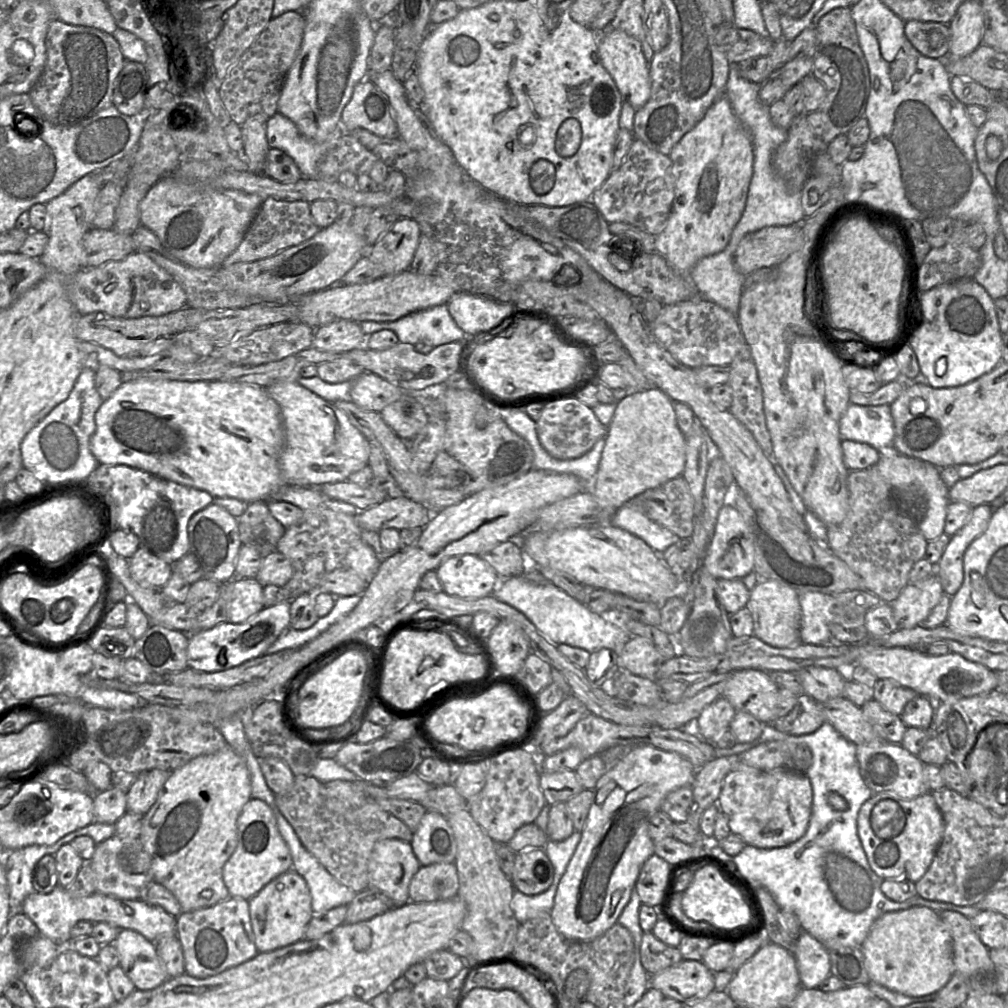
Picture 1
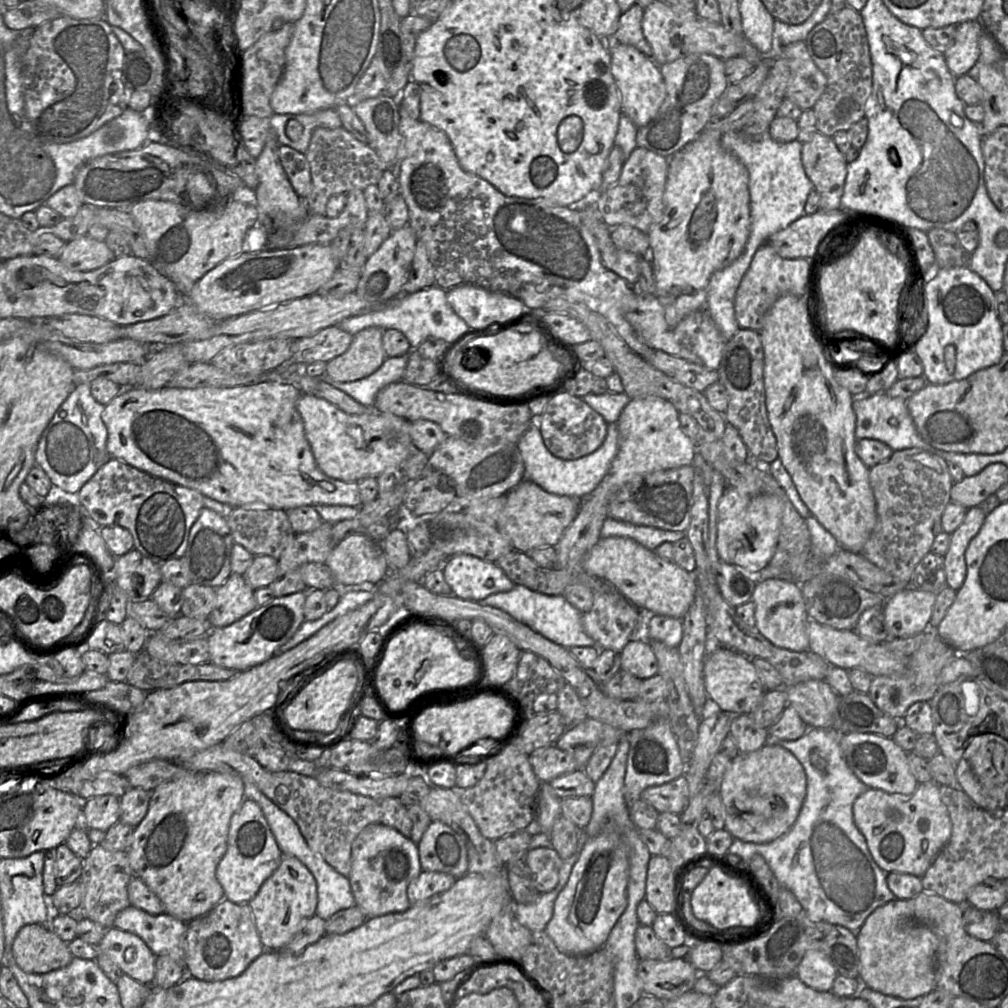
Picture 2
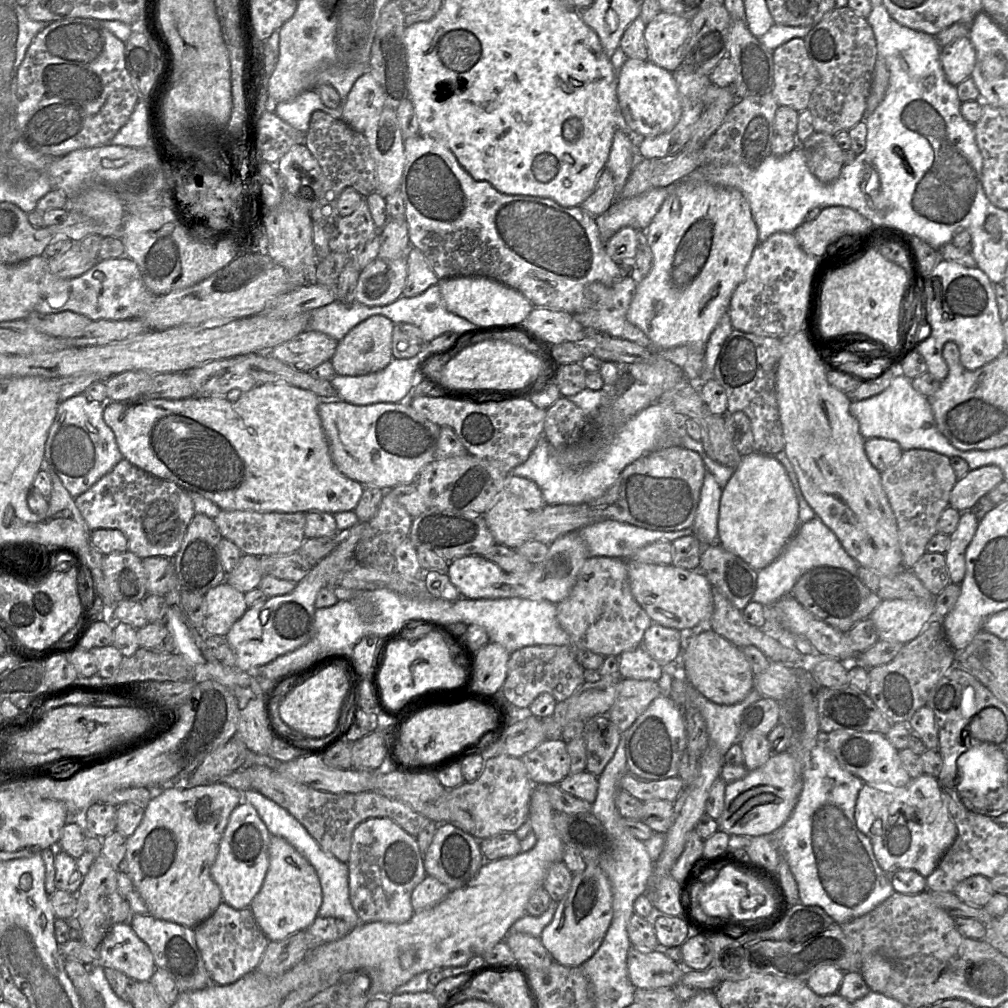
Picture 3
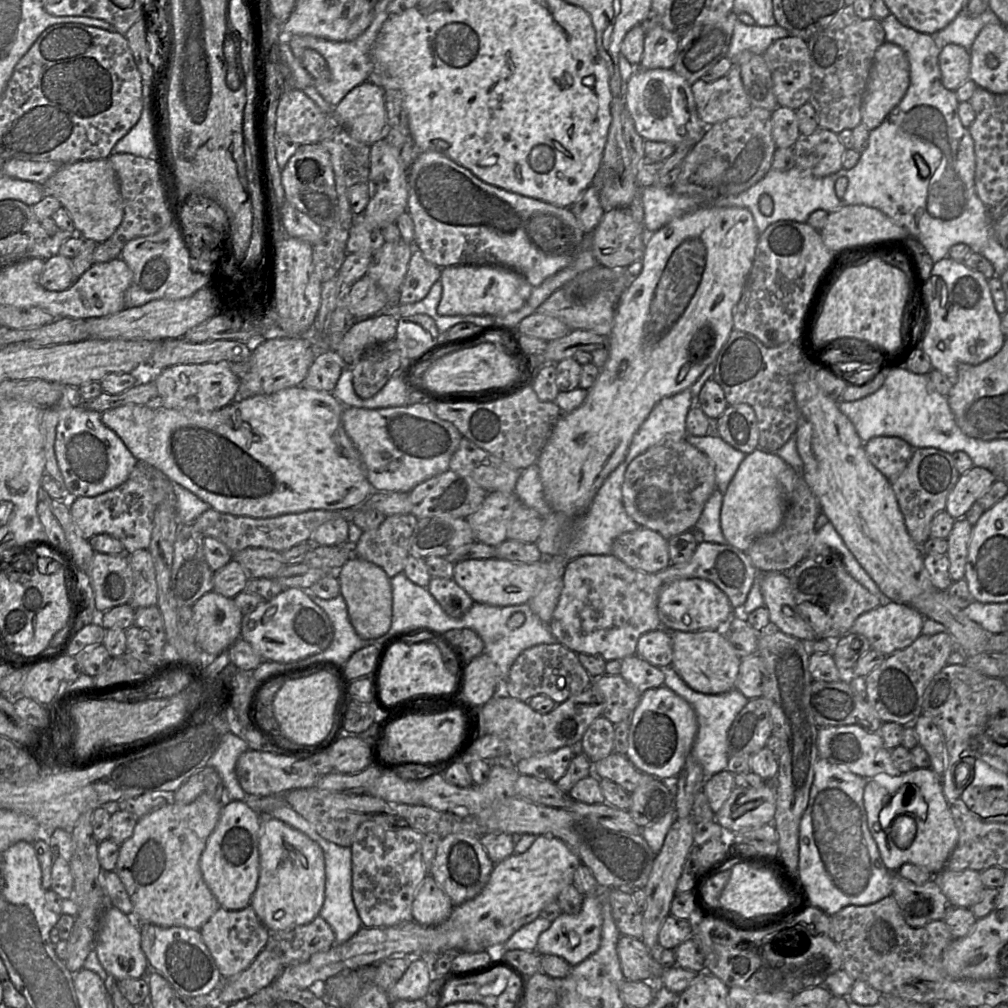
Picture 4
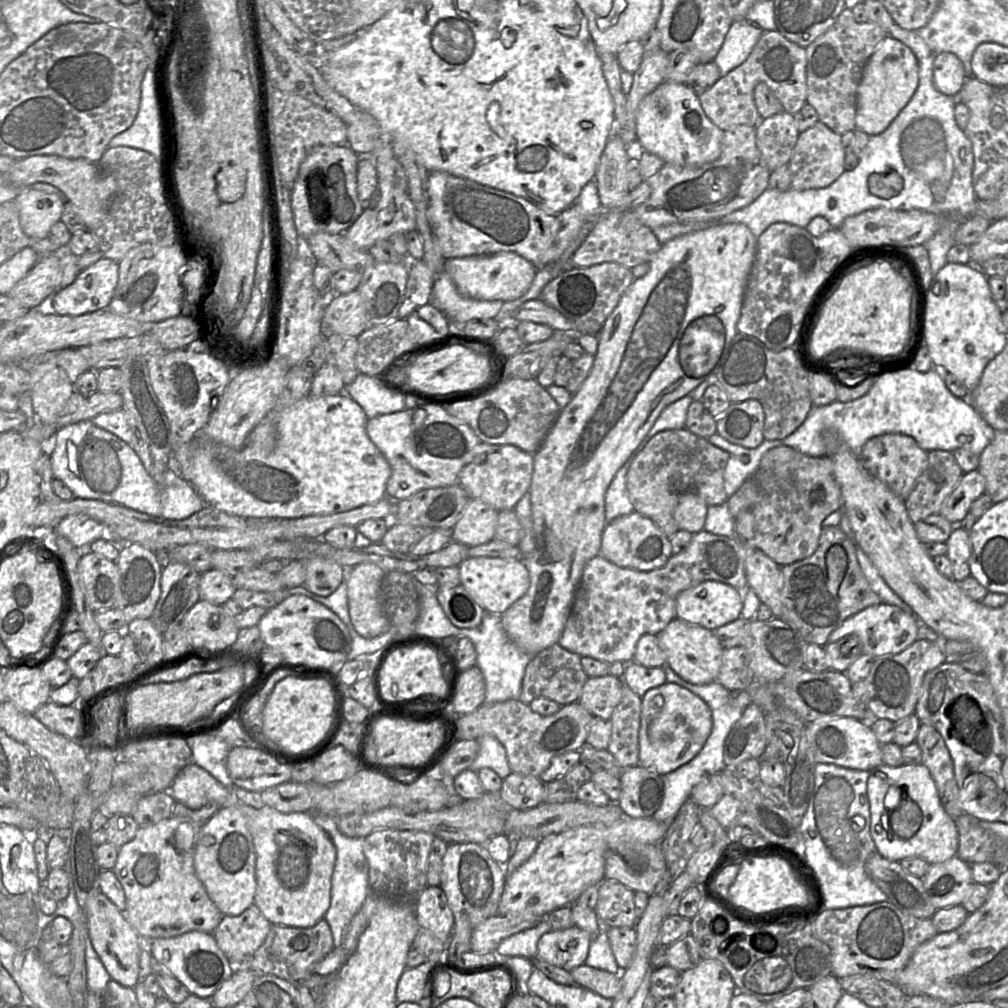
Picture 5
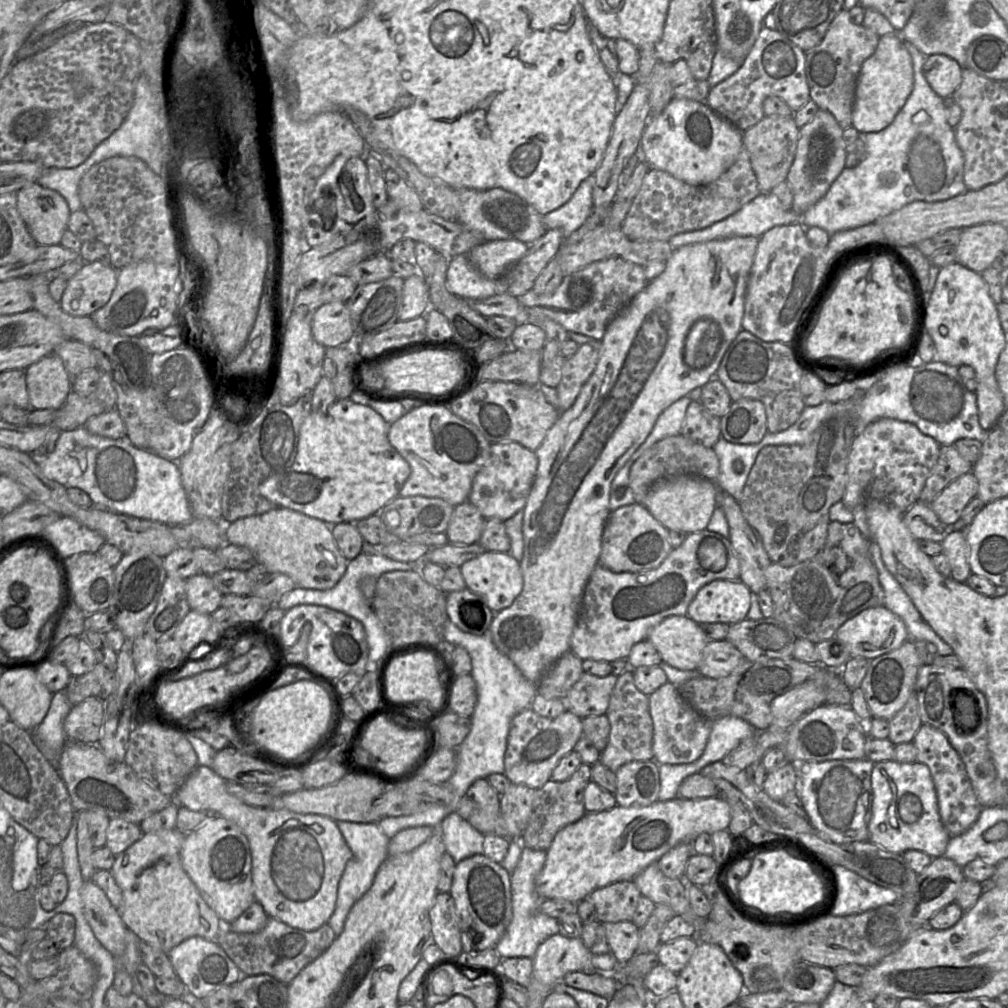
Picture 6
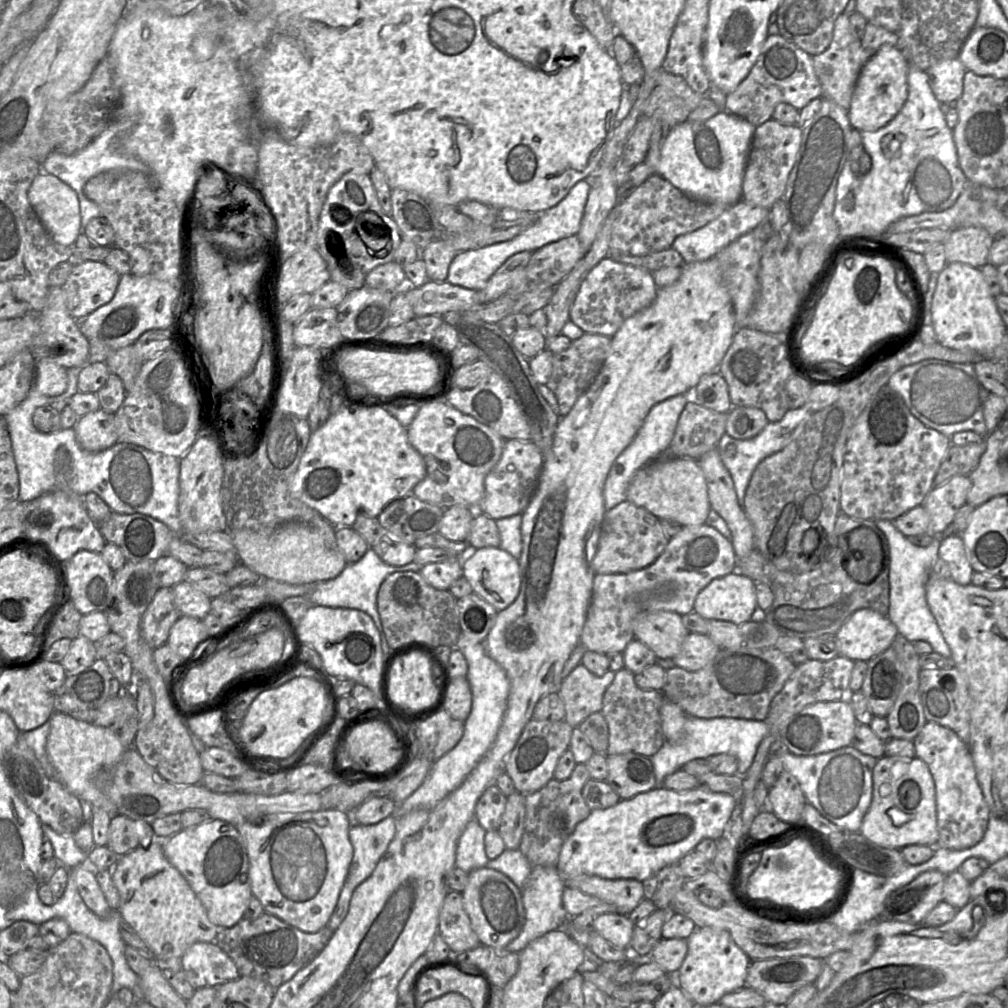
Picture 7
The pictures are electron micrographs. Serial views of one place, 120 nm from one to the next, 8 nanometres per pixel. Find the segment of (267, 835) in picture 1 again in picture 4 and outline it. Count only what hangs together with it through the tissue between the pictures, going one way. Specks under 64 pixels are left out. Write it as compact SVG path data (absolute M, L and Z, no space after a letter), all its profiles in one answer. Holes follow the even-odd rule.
M226 800L220 819L209 836L200 858L203 879L219 905L239 911L250 905L260 873L259 831L262 817L244 801Z

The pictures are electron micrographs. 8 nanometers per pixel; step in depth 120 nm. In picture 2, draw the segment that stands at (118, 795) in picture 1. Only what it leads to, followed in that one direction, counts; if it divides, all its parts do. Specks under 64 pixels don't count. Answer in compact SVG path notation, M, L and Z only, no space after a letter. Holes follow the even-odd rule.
M101 795L82 801L82 827L104 832L120 821L120 798Z

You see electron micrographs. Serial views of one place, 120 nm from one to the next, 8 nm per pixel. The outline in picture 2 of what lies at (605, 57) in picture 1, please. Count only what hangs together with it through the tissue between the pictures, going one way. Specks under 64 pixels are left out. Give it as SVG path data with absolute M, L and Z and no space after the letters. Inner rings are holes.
M619 43L611 55L611 72L621 93L621 114L626 115L637 128L646 125L658 113L666 98L666 86L660 66L631 45Z

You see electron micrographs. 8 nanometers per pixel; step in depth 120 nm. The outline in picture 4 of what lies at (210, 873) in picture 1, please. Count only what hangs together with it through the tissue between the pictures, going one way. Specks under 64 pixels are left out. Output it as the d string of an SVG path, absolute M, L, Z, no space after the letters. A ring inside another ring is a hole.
M201 794L187 805L169 803L139 819L133 835L119 849L115 872L123 883L133 905L132 916L139 924L160 927L185 927L200 930L217 912L220 905L205 883L200 858L206 842L218 824L223 803L209 794Z

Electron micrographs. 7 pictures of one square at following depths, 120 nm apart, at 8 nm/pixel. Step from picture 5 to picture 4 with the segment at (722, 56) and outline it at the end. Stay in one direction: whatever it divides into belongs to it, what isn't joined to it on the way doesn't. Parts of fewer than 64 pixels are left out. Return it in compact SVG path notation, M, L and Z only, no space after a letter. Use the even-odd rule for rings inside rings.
M737 20L726 57L731 60L732 65L737 65L737 57L743 51L763 54L775 40L787 36L790 36L789 32L778 24L748 26Z

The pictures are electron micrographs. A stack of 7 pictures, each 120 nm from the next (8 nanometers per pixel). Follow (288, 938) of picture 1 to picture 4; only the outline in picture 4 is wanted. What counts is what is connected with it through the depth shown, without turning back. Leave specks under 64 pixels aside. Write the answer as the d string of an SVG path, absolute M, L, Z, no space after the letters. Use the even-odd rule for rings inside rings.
M262 817L259 831L260 873L250 906L271 932L311 923L325 901L325 860L322 848L302 832L272 817Z

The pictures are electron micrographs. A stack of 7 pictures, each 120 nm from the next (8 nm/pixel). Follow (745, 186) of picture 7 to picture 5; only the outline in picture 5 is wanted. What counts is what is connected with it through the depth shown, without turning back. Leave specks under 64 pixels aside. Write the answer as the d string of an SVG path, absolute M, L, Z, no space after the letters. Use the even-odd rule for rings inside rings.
M786 111L760 120L756 145L770 172L789 164L798 136L794 115Z

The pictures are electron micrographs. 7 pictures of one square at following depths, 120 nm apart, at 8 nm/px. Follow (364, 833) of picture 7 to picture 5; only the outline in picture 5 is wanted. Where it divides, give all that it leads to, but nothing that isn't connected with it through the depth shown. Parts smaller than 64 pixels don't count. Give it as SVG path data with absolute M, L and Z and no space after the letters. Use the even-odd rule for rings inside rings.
M313 813L314 822L329 836L336 849L336 861L331 878L331 902L324 915L333 936L334 947L339 947L347 933L350 922L371 893L368 876L368 862L363 853L364 838L351 838L337 828L332 815Z

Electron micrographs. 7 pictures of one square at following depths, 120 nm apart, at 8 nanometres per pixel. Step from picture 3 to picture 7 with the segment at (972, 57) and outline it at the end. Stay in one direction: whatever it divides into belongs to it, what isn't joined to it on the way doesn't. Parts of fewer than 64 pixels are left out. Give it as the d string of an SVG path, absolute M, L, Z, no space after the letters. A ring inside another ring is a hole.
M959 58L940 61L926 71L931 89L940 103L955 104L961 97L966 71Z

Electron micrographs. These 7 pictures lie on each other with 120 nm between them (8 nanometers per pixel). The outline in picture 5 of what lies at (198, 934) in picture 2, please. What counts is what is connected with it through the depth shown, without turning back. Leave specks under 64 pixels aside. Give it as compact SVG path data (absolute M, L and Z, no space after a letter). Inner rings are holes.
M252 904L238 916L223 916L212 935L236 968L263 944L271 926L260 909Z

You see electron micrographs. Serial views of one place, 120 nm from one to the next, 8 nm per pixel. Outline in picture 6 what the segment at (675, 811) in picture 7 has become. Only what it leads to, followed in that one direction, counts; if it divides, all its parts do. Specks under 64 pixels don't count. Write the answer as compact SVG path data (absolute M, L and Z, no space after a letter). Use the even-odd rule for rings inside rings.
M676 797L668 801L656 801L645 807L621 807L615 805L609 810L586 813L578 821L557 832L546 851L543 869L535 880L535 887L544 899L564 899L579 903L594 890L606 885L633 880L650 864L681 842L692 842L701 833L712 834L727 830L731 820L731 810L723 797L684 799Z

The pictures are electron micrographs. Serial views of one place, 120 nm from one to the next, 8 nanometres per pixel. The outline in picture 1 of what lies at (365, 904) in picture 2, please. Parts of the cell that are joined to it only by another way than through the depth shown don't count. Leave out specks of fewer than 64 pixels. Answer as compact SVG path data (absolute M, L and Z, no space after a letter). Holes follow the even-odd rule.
M389 838L375 843L369 859L369 887L384 893L399 907L409 902L409 884L422 865L415 856L409 842Z

